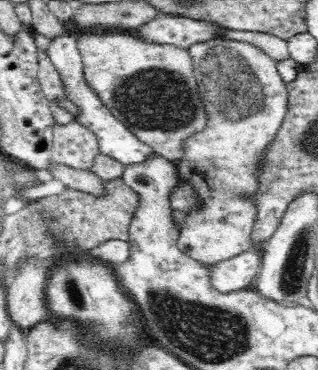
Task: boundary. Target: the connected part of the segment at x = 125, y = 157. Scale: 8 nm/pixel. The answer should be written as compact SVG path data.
M66 32L65 35L59 35L55 39L49 41L47 54L51 63L57 68L61 82L63 82L63 89L66 97L71 100L71 103L80 109L79 113L74 116L77 123L83 127L89 128L99 144L101 155L109 156L115 159L116 162L123 165L131 165L134 163L141 163L147 161L147 158L156 156L157 153L149 147L146 143L141 143L136 135L123 125L110 111L107 106L95 95L94 91L88 86L86 78L83 76L83 60L80 51L77 47L77 34L75 32Z

